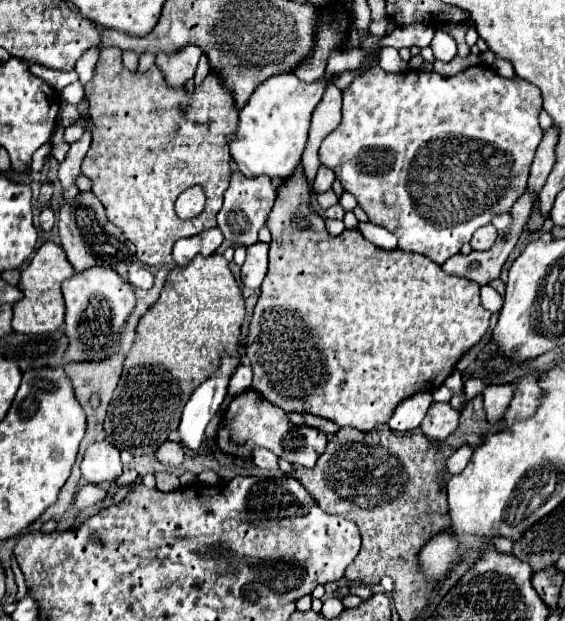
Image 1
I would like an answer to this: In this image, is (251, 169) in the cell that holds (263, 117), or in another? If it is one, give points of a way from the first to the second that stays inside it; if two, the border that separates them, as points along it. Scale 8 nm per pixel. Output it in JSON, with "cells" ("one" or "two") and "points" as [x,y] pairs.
{"cells":"one","points":[[260,143]]}

